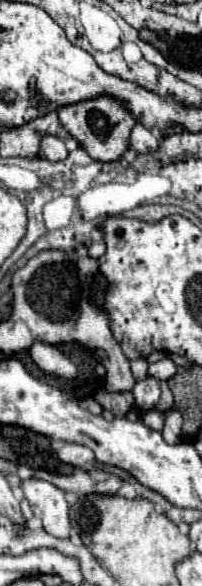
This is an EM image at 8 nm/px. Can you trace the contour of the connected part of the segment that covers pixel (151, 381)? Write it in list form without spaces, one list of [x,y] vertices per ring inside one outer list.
[[[145,377],[141,381],[135,381],[133,397],[135,397],[139,411],[153,409],[153,405],[159,401],[159,395],[161,395],[161,389],[159,389],[159,381],[155,377]]]

